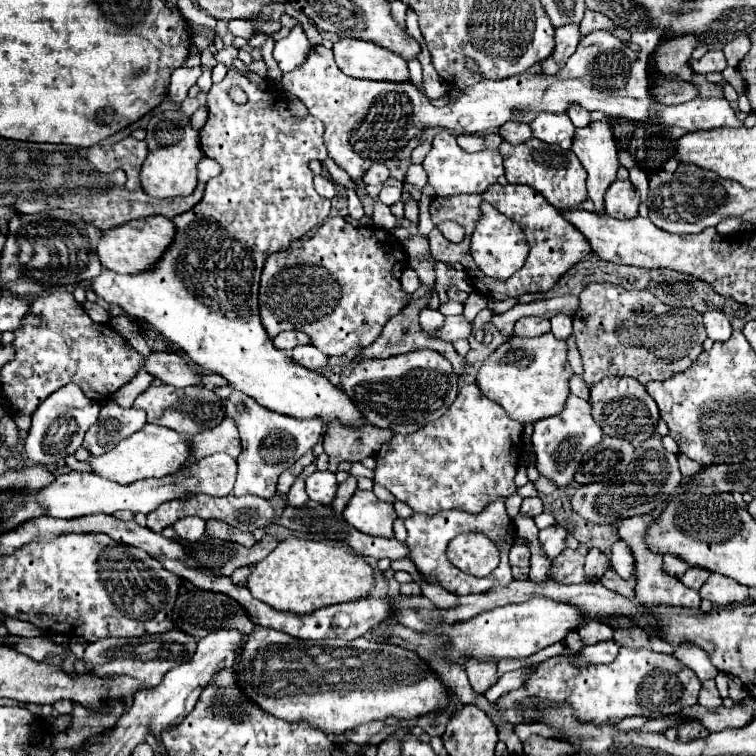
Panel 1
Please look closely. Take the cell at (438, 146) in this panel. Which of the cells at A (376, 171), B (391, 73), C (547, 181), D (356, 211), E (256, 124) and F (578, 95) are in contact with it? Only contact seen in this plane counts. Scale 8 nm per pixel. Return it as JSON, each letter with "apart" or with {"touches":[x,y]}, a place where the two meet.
{"A":"apart","B":"apart","C":{"touches":[502,161]},"D":"apart","E":"apart","F":{"touches":[449,130]}}

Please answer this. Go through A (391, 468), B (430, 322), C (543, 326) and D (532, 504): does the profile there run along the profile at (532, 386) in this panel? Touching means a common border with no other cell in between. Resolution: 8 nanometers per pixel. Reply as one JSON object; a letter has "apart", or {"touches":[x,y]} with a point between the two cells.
{"A":{"touches":[498,404]},"B":"apart","C":{"touches":[531,336]},"D":"apart"}

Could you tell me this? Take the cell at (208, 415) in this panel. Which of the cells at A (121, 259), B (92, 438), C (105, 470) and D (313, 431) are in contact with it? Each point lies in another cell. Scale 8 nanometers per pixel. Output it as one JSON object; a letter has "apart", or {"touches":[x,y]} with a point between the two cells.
{"A":"apart","B":{"touches":[142,410]},"C":{"touches":[170,428]},"D":{"touches":[224,408]}}

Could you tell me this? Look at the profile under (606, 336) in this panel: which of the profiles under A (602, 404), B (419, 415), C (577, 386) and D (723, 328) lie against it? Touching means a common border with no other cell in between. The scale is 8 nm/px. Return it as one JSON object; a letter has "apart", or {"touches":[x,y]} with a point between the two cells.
{"A":{"touches":[619,376]},"B":"apart","C":{"touches":[585,382]},"D":{"touches":[703,324]}}

